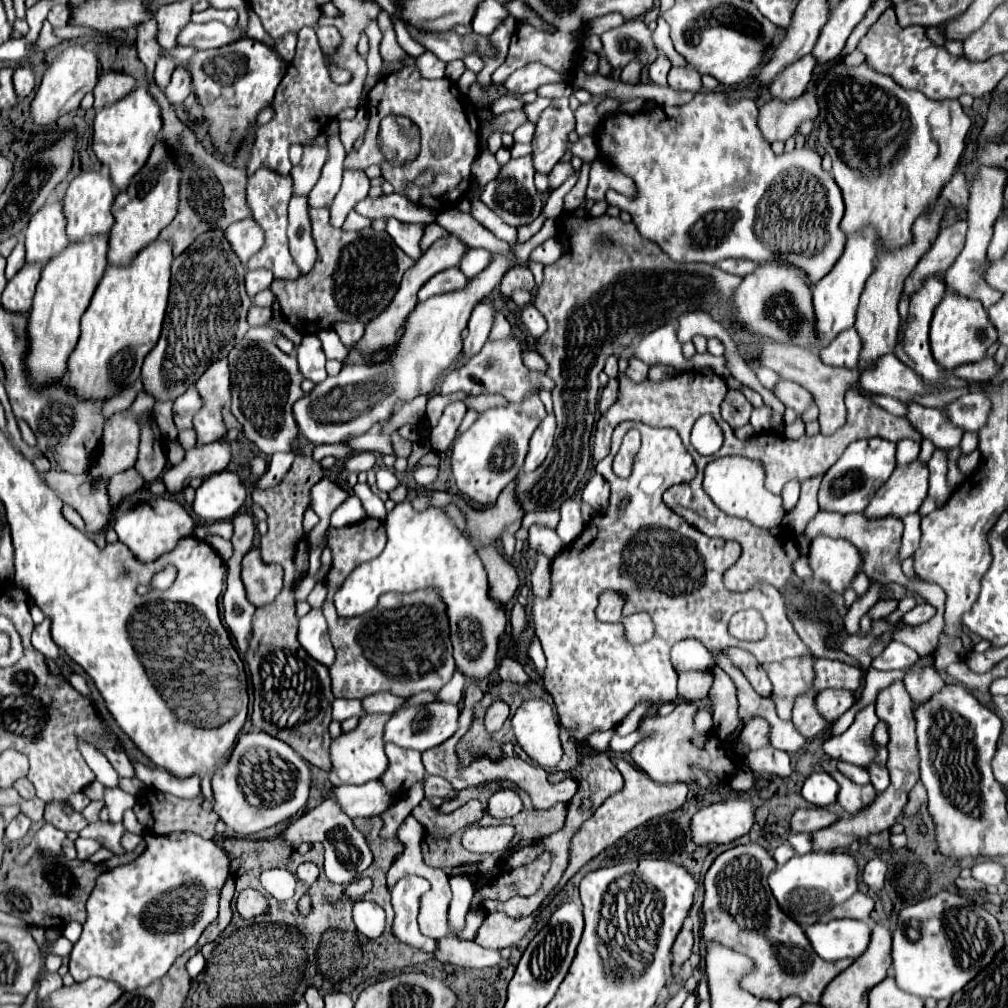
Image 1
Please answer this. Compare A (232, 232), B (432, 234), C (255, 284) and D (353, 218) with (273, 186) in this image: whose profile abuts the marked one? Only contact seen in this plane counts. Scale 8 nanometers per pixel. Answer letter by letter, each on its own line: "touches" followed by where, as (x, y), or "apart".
A: touches (264, 239)
B: apart
C: touches (263, 268)
D: apart

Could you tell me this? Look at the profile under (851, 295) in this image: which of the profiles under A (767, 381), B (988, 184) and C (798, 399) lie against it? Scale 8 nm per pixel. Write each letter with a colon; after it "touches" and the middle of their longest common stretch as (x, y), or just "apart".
A: apart
B: apart
C: apart

